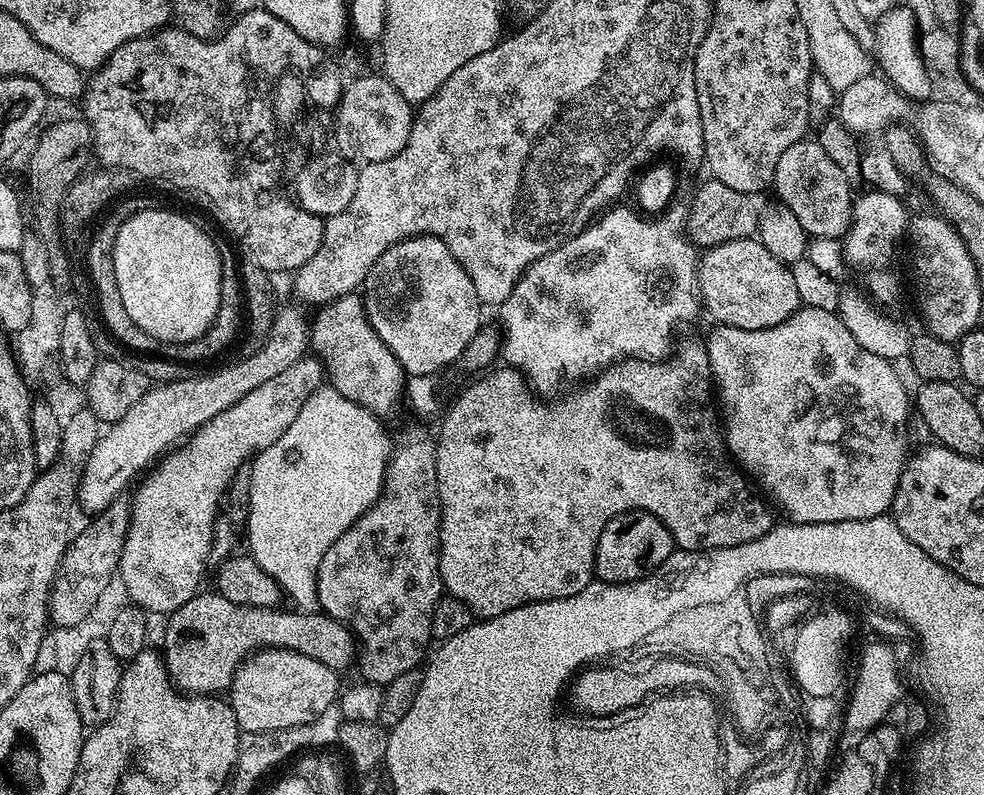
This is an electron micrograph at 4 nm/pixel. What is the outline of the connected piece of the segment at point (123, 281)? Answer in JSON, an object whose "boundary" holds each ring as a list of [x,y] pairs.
{"boundary":[[[148,208],[145,212],[140,212],[140,210],[133,211],[129,219],[118,230],[118,238],[114,246],[114,271],[118,278],[118,287],[119,293],[122,294],[122,302],[126,305],[130,318],[134,318],[134,322],[138,326],[142,326],[142,329],[146,330],[146,334],[152,334],[154,338],[159,340],[161,345],[185,344],[202,334],[206,334],[206,330],[212,325],[214,318],[218,314],[218,306],[220,305],[220,279],[222,278],[218,244],[212,241],[194,221],[187,220],[186,217],[179,216],[176,212],[167,212],[164,208]]]}

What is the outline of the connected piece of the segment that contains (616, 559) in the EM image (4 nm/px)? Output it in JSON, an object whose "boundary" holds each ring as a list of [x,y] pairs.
{"boundary":[[[631,508],[628,512],[619,512],[617,516],[610,518],[610,522],[606,522],[606,526],[598,538],[595,579],[605,584],[629,584],[631,580],[641,580],[643,576],[650,576],[660,569],[666,562],[666,558],[670,558],[673,550],[670,530],[666,530],[663,519],[655,511]]]}

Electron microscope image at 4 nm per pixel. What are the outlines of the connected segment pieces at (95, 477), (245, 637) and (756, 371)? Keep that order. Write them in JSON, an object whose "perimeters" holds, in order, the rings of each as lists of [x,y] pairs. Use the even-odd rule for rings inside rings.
{"perimeters":[[[[292,308],[285,312],[283,309],[277,311],[266,343],[253,356],[237,364],[228,364],[217,372],[208,372],[205,376],[188,374],[181,380],[149,387],[146,395],[124,417],[111,425],[101,435],[98,446],[94,446],[80,479],[79,507],[84,507],[88,514],[104,512],[106,506],[125,495],[124,487],[136,475],[139,477],[149,465],[159,461],[173,445],[191,437],[206,422],[210,422],[210,418],[234,406],[234,402],[246,398],[250,390],[258,390],[258,386],[282,374],[286,366],[294,366],[294,362],[301,360],[308,351],[308,328],[304,325],[303,314]]],[[[201,591],[190,602],[167,617],[162,655],[173,684],[181,693],[193,696],[224,694],[240,671],[240,665],[252,655],[266,648],[285,648],[306,654],[327,668],[343,670],[353,667],[358,656],[358,641],[352,629],[339,624],[323,611],[282,612],[281,607],[255,608],[238,606],[230,598],[222,598],[215,591]]],[[[802,306],[794,315],[786,318],[786,322],[762,330],[742,330],[725,324],[713,327],[713,329],[708,336],[706,351],[712,367],[712,378],[718,389],[718,400],[722,405],[722,428],[726,433],[726,447],[734,457],[735,463],[749,477],[756,476],[757,482],[788,511],[787,519],[791,523],[833,524],[847,520],[869,520],[875,516],[885,515],[896,493],[900,471],[904,469],[906,453],[910,448],[907,440],[910,392],[904,389],[899,374],[892,369],[895,367],[889,361],[878,358],[878,354],[870,354],[870,350],[862,350],[854,334],[846,330],[846,326],[836,312],[827,312],[817,308]]]]}

